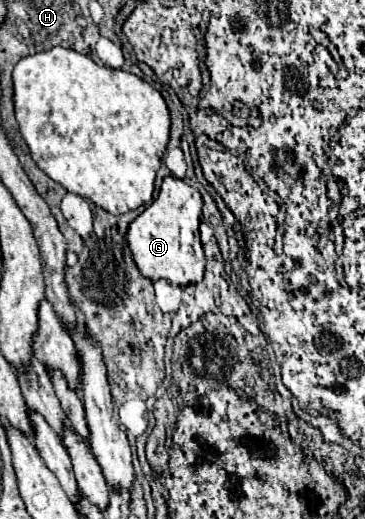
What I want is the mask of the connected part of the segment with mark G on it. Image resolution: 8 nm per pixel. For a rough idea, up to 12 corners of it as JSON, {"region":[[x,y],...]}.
{"region":[[173,175],[129,225],[143,277],[203,279],[197,189]]}

